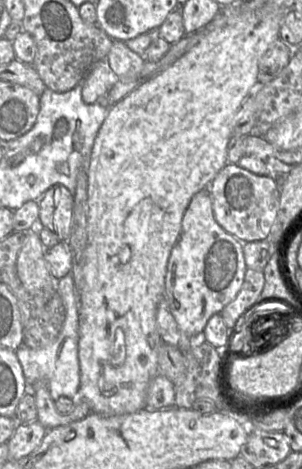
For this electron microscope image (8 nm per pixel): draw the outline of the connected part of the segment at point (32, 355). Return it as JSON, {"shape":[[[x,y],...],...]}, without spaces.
{"shape":[[[72,272],[56,280],[56,292],[60,295],[65,308],[65,320],[55,341],[41,349],[31,349],[21,344],[15,350],[15,353],[22,367],[29,391],[34,392],[37,386],[47,386],[50,396],[54,401],[60,397],[67,397],[76,403],[80,386],[80,365],[78,358],[79,320],[78,295]]]}

